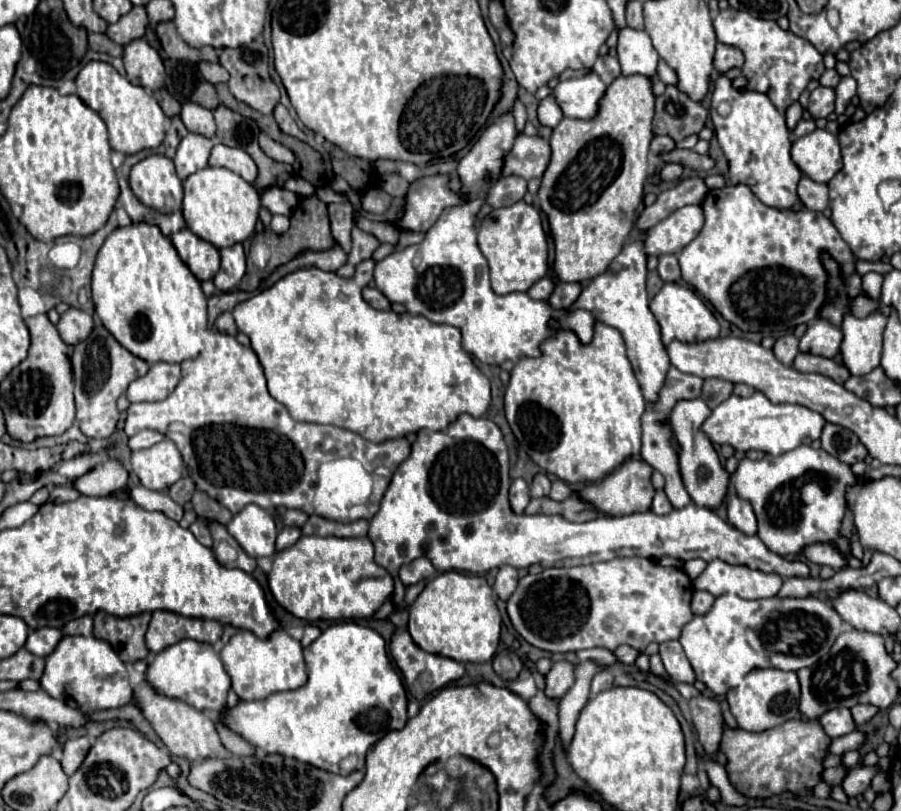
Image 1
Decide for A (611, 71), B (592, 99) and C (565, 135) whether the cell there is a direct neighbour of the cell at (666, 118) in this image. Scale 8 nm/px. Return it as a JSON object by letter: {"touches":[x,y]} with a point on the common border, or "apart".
{"A":"apart","B":"apart","C":{"touches":[653,117]}}

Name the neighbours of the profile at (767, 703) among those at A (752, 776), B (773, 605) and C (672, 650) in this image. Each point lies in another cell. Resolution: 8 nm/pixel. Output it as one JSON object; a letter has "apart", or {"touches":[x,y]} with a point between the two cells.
{"A":{"touches":[767,728]},"B":{"touches":[758,668]},"C":"apart"}

